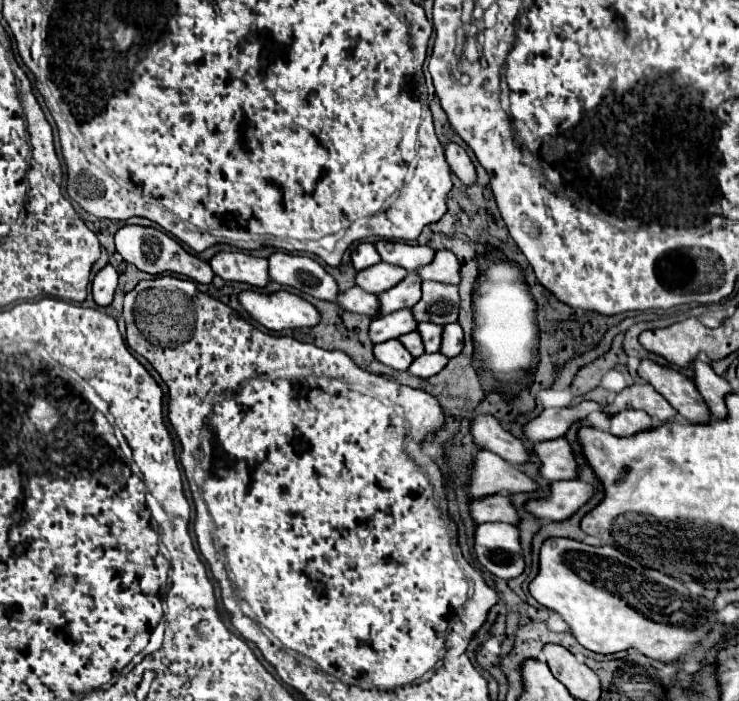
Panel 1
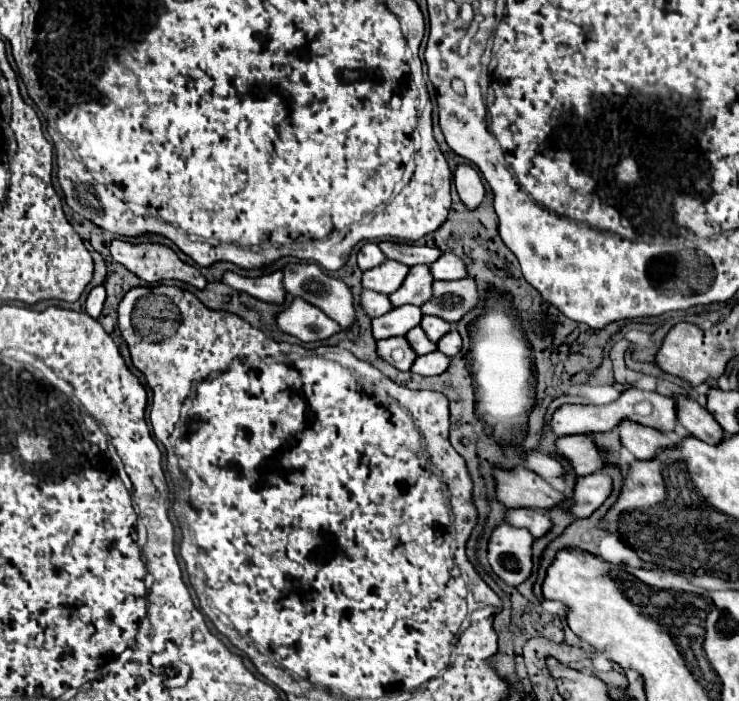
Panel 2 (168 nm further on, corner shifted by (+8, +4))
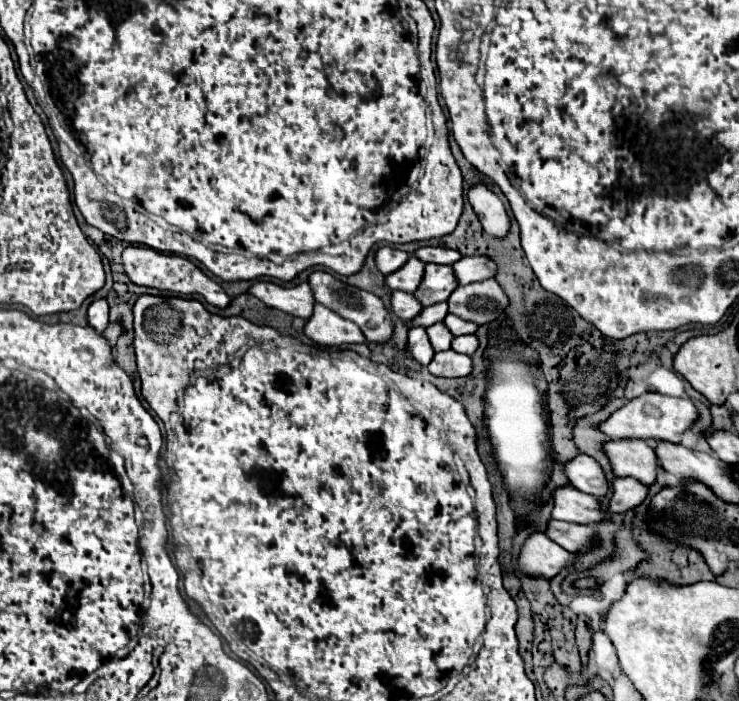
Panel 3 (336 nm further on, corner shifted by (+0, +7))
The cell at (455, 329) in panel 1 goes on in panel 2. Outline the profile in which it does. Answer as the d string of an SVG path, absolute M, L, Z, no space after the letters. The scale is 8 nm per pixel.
M457 329L449 331L449 335L445 335L445 339L439 339L437 347L439 347L441 353L445 353L449 357L455 357L461 351L461 337L459 337Z

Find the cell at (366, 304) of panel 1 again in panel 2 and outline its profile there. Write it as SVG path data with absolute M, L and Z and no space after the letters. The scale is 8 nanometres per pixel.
M369 289L363 291L361 305L363 305L365 313L371 315L371 317L381 317L381 315L385 315L385 313L389 313L393 309L393 305L391 305L387 295L377 293L377 291L369 291Z

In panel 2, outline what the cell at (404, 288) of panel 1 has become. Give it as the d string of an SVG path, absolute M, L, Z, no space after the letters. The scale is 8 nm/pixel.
M417 265L417 267L411 267L405 283L393 295L389 295L389 299L395 307L401 307L401 305L421 307L423 303L427 303L433 297L431 285L433 285L433 275L429 267Z

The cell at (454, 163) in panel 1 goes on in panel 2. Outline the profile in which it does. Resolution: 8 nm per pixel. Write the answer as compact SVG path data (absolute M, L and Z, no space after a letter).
M459 165L455 171L455 187L467 209L475 211L481 205L485 197L485 187L475 169L471 169L469 165Z

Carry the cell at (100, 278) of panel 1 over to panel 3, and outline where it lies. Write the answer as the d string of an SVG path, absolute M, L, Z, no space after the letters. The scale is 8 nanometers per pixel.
M99 298L99 300L93 300L89 310L87 310L87 320L89 320L89 326L97 328L97 332L103 332L109 324L109 306L107 306L107 300L105 298Z

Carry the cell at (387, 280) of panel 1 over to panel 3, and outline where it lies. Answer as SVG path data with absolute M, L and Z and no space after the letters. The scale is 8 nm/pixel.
M409 258L397 272L391 272L385 276L385 284L391 290L403 290L403 292L415 292L423 278L425 264L419 258Z

